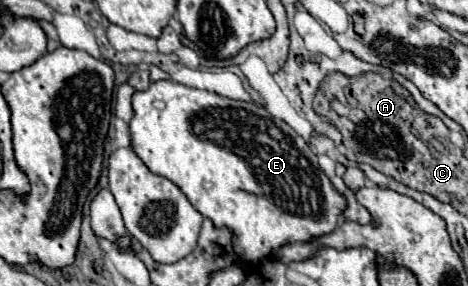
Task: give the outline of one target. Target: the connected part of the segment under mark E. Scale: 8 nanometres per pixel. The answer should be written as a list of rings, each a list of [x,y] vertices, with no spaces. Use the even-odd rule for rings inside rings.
[[[157,80],[151,82],[147,90],[135,90],[131,106],[133,118],[129,122],[129,134],[133,152],[153,174],[177,184],[187,200],[209,218],[215,228],[229,228],[233,232],[233,250],[243,260],[257,262],[269,258],[285,244],[311,242],[337,228],[347,208],[345,198],[319,168],[311,146],[263,106],[193,90],[173,80]]]

